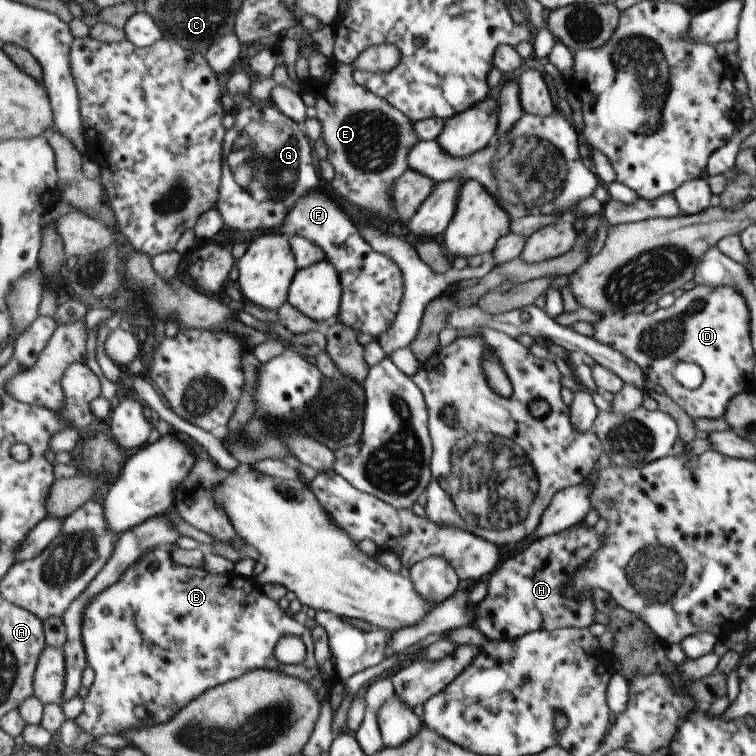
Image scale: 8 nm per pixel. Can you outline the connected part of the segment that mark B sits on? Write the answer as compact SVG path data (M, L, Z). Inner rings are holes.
M166 548L155 549L144 556L139 563L129 568L117 584L114 584L105 592L97 595L85 609L82 633L88 656L88 666L95 672L95 679L92 685L89 686L89 692L84 699L84 713L75 719L75 724L77 724L81 730L95 736L95 738L103 736L103 734L123 734L124 736L132 727L149 727L151 725L169 722L183 707L186 707L204 692L241 678L243 675L257 669L277 671L278 673L285 673L290 677L304 680L307 684L311 685L311 688L314 688L314 691L318 694L323 704L329 699L330 688L328 687L328 680L324 672L319 668L319 663L316 659L316 644L314 643L313 632L311 632L311 625L312 623L309 623L308 626L305 626L305 623L301 624L301 622L297 622L297 620L293 618L293 614L290 614L287 610L281 610L281 606L279 606L275 600L267 598L267 596L263 594L261 584L259 584L253 576L246 577L239 573L214 575L200 567L190 567L175 563L173 556L171 556L171 553ZM285 635L300 636L305 641L308 648L308 655L301 664L286 665L277 660L275 649L277 643ZM137 706L143 706L147 710L147 716L143 719L137 719L133 715L132 708L137 708Z

